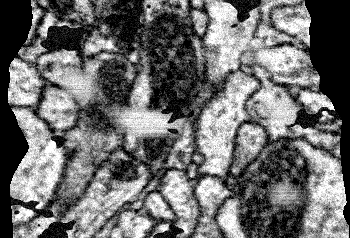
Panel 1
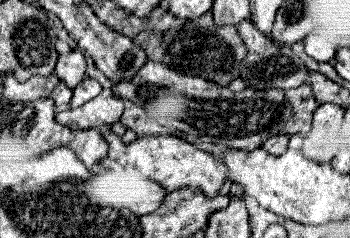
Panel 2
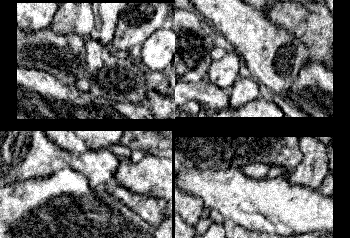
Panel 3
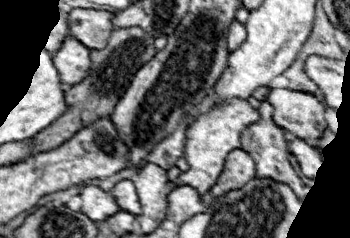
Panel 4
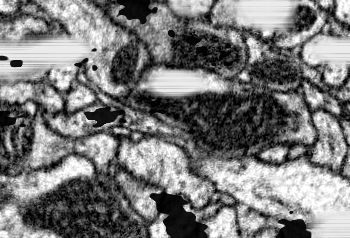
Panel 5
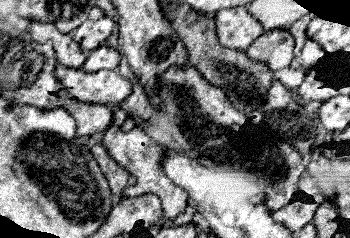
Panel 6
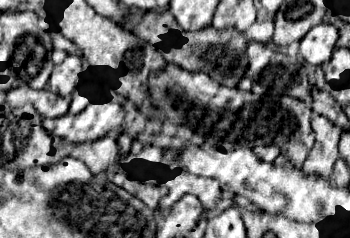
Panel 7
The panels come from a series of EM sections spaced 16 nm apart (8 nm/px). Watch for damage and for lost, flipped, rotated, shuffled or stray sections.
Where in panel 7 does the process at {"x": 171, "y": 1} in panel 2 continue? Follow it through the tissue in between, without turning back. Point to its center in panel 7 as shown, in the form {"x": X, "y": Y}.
{"x": 193, "y": 11}

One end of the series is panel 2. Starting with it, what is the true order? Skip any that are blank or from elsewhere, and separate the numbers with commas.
2, 4, 1, 5, 3, 6, 7

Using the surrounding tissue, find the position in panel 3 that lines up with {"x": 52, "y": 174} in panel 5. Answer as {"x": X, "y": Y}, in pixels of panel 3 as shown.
{"x": 42, "y": 185}

